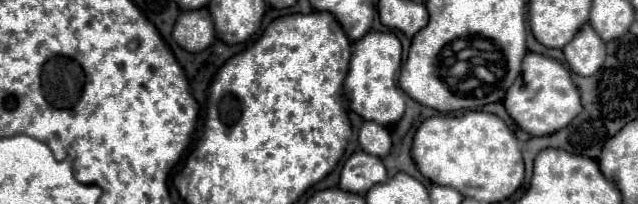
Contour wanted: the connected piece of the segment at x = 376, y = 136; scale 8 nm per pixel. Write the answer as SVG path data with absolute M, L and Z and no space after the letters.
M365 121L359 129L359 145L363 151L369 151L369 155L385 157L391 149L389 131L373 121Z

